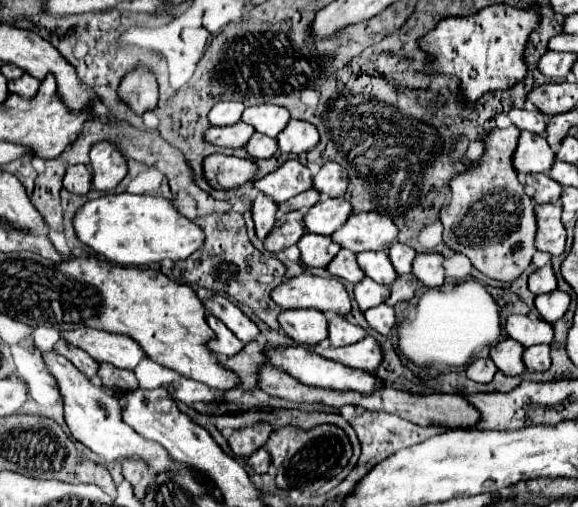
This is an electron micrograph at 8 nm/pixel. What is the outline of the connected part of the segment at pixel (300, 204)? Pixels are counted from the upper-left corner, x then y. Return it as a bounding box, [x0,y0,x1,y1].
[278,189,320,213]

